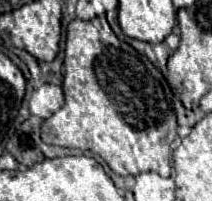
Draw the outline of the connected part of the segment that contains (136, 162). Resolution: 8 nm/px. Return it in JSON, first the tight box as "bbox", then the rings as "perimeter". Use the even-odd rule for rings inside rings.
{"bbox":[42,18,176,176],"perimeter":[[[100,18],[94,20],[72,20],[66,34],[66,58],[64,58],[64,106],[54,112],[42,124],[42,140],[46,144],[80,148],[98,154],[116,174],[138,176],[142,172],[158,172],[160,176],[172,176],[170,156],[172,142],[176,140],[176,114],[172,106],[172,92],[160,70],[144,60],[130,44],[118,40],[112,28]]]}

